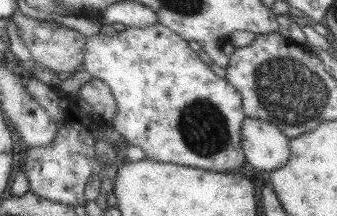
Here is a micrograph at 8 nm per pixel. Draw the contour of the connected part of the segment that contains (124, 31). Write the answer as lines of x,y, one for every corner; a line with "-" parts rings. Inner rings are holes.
156,21
149,27
117,27
117,34
113,36
103,35
100,32
87,36
84,41
84,56
80,69
87,71
92,78
100,79
103,83
107,84
107,87
109,87
116,101
116,112
108,121
108,125
113,128
115,132
119,133
119,136
121,136
128,145
137,147
143,151
146,159
158,163
171,163
213,172
231,172
233,174
240,172
241,166
243,162
245,162
239,135
241,122
245,119
245,114
242,110
241,96
228,81
225,81
224,77
222,78
215,75
209,69
207,63
197,58
197,54
189,48
187,41
181,39
181,36
171,31
168,27

